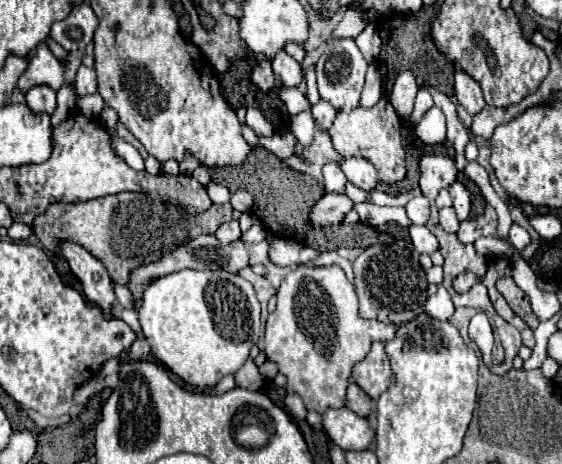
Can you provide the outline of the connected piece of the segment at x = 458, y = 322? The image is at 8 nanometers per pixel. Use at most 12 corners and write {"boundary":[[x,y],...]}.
{"boundary":[[458,308],[450,324],[466,338],[468,320],[476,310]]}

